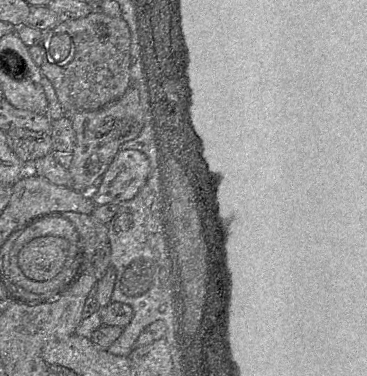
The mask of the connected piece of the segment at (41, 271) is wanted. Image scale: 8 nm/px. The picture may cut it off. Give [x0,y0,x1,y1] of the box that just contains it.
[18,238,69,281]

